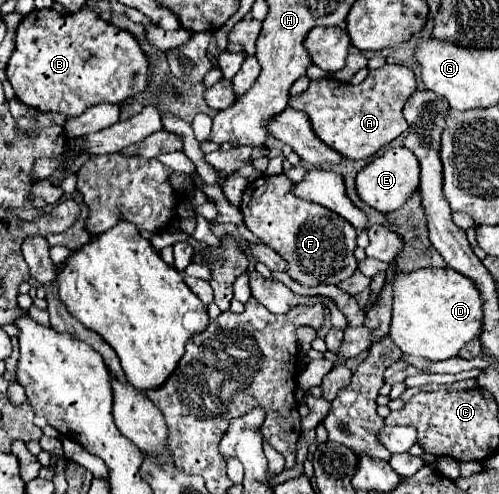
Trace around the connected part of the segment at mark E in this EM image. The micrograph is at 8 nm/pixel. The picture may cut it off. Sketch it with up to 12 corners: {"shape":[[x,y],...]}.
{"shape":[[391,147],[355,177],[373,209],[399,209],[419,187],[419,161]]}

